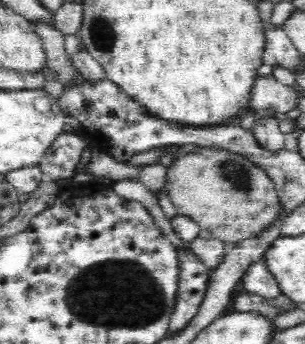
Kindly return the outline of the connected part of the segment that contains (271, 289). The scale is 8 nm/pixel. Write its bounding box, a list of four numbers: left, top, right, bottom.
[241,258,284,300]

